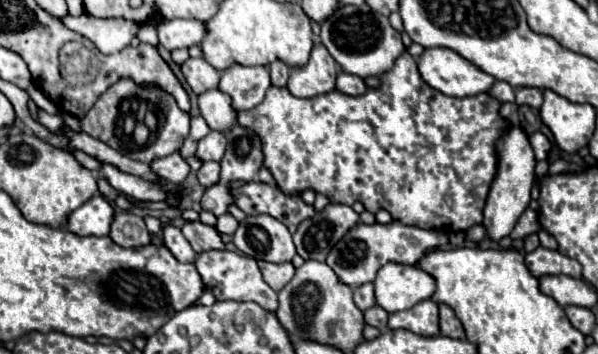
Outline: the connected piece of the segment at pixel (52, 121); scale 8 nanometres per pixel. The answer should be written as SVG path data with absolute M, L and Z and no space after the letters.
M39 112L39 122L45 126L45 128L49 128L49 130L59 130L59 126L65 126L65 122L63 122L63 118L57 114L57 116L51 116L51 114L47 114L47 112Z

